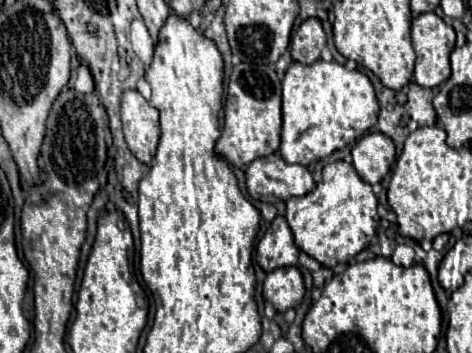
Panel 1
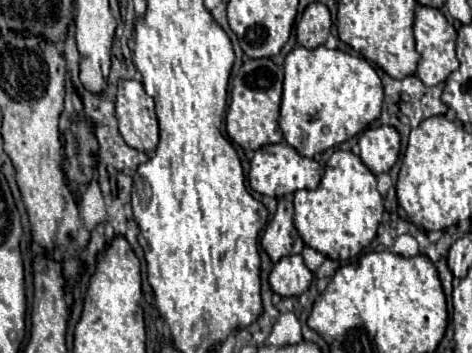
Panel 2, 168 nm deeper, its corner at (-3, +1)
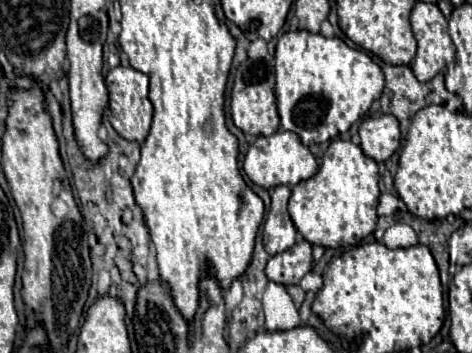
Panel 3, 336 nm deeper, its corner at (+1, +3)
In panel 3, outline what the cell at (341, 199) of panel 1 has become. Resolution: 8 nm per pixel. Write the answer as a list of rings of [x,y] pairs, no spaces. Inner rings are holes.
[[[333,140],[323,156],[321,168],[309,180],[293,186],[289,214],[299,234],[313,246],[353,248],[371,236],[377,224],[379,172],[375,160],[367,158],[359,146],[347,140]]]

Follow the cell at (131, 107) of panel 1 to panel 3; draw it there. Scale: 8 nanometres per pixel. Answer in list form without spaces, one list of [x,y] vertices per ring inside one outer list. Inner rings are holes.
[[[117,66],[107,74],[105,82],[107,82],[107,90],[109,90],[109,110],[111,110],[109,122],[111,122],[111,126],[125,140],[143,144],[147,134],[149,134],[151,118],[153,118],[153,106],[147,98],[149,78],[133,68],[129,68],[129,66]]]

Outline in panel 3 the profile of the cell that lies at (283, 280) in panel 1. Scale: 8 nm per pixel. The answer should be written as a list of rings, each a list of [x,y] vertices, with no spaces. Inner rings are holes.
[[[307,240],[295,242],[289,250],[275,254],[265,268],[265,274],[269,280],[289,286],[299,284],[301,278],[311,272],[313,268],[313,256],[311,256],[311,244]]]

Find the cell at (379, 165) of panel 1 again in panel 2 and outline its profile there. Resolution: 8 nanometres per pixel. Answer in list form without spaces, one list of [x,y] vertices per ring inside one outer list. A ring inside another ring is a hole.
[[[375,126],[367,128],[359,138],[361,160],[377,176],[389,172],[399,158],[401,138],[393,126]]]

